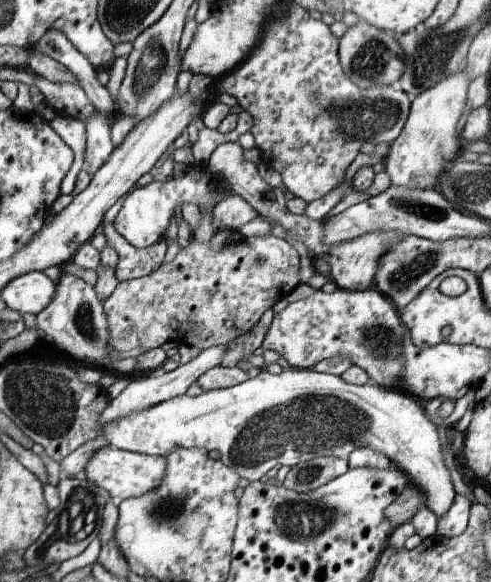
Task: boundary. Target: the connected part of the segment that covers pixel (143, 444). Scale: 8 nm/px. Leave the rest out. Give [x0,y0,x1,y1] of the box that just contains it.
[103,368,458,517]

